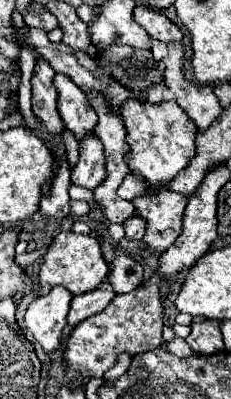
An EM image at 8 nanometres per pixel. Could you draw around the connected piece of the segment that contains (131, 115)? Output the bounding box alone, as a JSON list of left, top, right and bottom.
[122,100,198,188]

